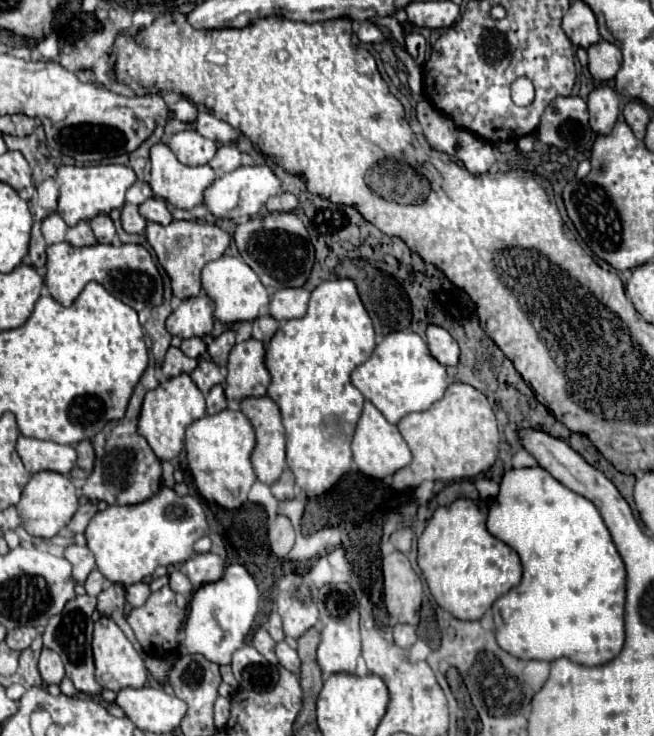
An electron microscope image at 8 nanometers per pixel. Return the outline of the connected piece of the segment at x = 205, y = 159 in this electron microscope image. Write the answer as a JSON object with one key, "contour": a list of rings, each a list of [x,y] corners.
{"contour":[[[187,129],[187,131],[179,131],[171,137],[169,149],[185,165],[205,165],[213,159],[213,155],[217,151],[217,143],[199,135],[193,129]]]}

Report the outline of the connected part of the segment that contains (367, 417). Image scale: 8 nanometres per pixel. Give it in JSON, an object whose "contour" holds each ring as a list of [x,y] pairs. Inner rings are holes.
{"contour":[[[369,401],[365,403],[363,415],[357,423],[357,431],[353,435],[351,449],[353,449],[353,459],[355,459],[355,465],[359,467],[359,471],[373,479],[391,477],[395,471],[399,471],[411,463],[411,451],[399,433],[399,425],[387,421],[387,417],[383,417],[381,411]]]}

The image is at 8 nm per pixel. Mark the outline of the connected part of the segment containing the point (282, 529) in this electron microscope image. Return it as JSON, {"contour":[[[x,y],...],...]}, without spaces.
{"contour":[[[277,515],[271,521],[269,543],[271,543],[271,549],[277,557],[285,557],[291,551],[291,547],[295,543],[295,531],[293,531],[291,521],[285,515]]]}

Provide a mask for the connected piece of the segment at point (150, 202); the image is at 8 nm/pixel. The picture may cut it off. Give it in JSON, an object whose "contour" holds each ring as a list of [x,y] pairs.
{"contour":[[[149,197],[145,199],[141,205],[139,205],[139,213],[151,221],[151,223],[161,223],[161,225],[169,225],[173,221],[169,209],[167,209],[167,203],[163,199],[155,199],[155,197]]]}

